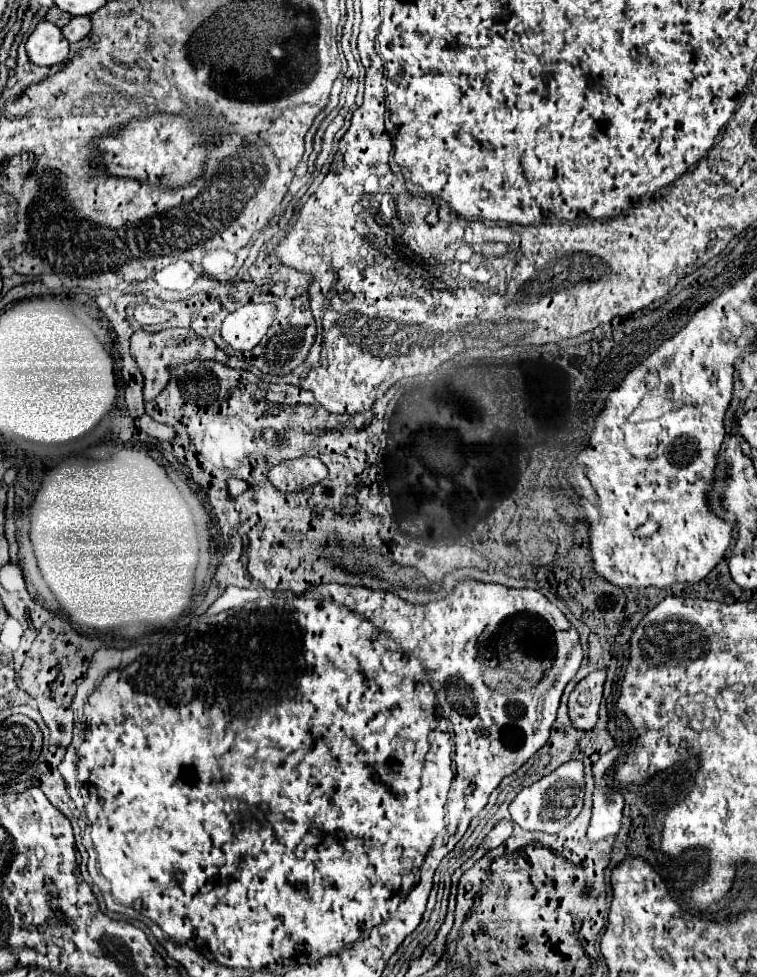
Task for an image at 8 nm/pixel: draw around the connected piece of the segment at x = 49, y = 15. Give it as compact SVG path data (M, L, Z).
M52 6L48 12L46 12L46 16L44 16L44 20L48 20L48 22L52 22L52 24L56 24L58 28L62 28L64 24L68 24L68 20L70 20L72 16L70 14L66 14L66 12L62 12L62 10L58 10L56 6Z

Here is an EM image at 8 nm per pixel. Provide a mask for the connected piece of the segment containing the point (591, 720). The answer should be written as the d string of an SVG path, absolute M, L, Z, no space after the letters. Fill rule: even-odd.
M606 668L590 672L570 692L568 714L578 730L590 730L598 722L598 710L602 700L602 688L606 682Z

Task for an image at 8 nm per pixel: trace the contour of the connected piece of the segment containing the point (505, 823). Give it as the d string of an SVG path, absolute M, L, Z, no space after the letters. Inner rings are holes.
M500 820L484 838L482 842L482 848L484 850L492 850L496 846L500 846L504 840L508 840L512 834L512 822L510 820Z

